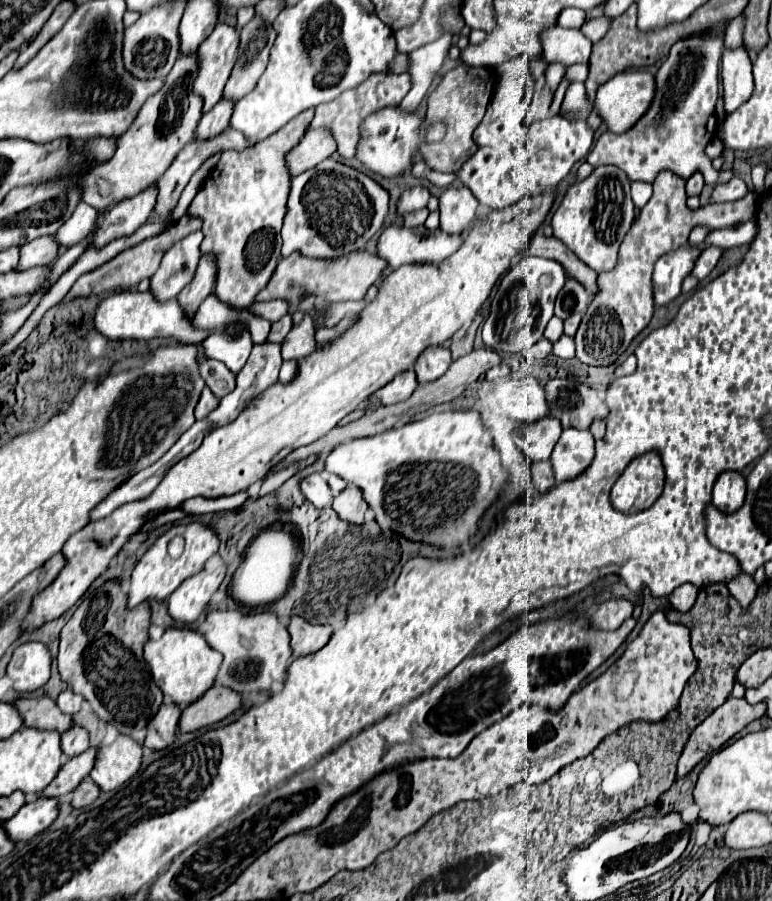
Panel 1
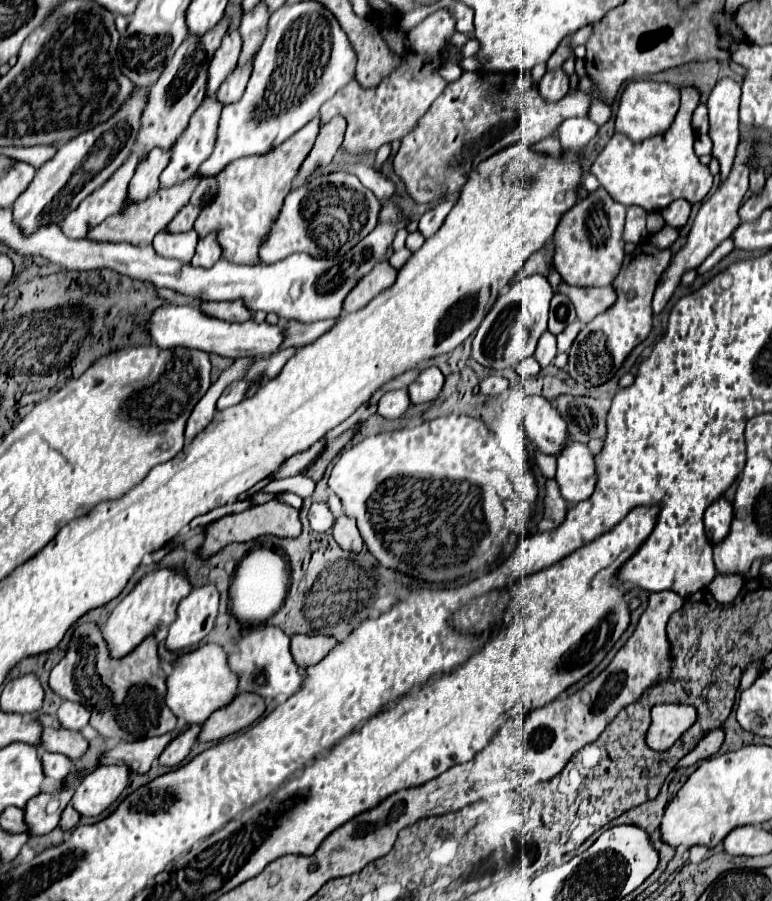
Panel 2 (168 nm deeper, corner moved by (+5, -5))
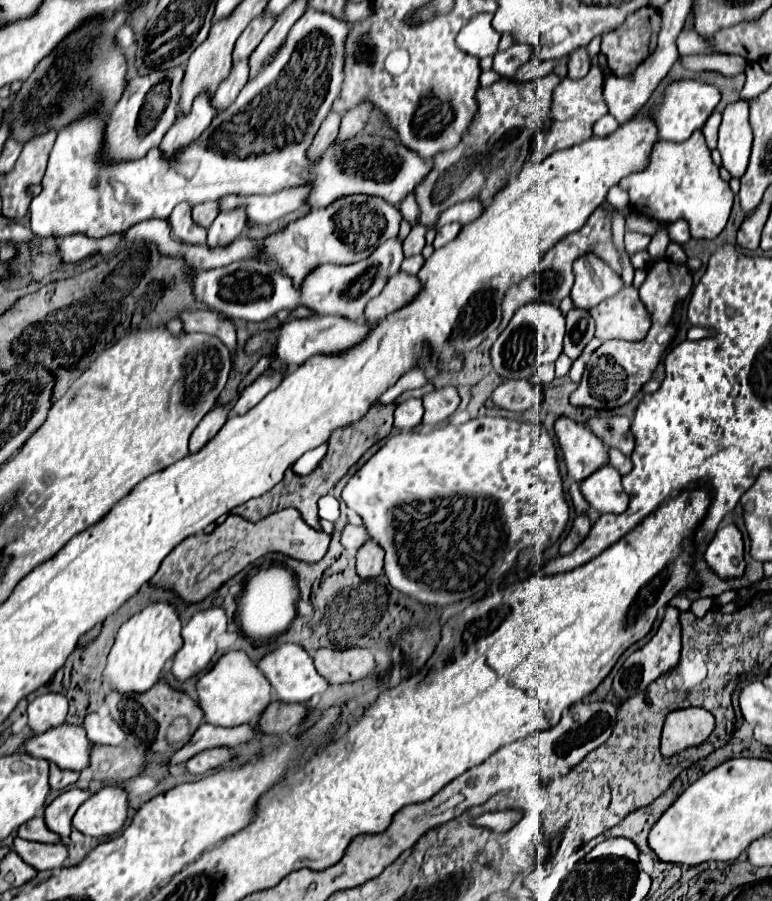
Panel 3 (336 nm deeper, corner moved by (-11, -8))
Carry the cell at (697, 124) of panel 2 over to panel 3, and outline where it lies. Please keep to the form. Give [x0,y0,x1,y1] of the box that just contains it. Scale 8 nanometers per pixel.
[702,110,721,150]

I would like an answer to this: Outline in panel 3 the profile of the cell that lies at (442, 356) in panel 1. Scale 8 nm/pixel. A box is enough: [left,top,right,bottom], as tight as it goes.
[424,385,460,425]

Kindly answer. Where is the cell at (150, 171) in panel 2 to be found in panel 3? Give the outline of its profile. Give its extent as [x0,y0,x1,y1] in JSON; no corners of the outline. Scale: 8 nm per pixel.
[160,95,216,159]

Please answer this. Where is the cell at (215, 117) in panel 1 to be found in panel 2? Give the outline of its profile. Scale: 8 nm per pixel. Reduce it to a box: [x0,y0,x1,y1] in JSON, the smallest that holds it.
[216,60,252,104]

